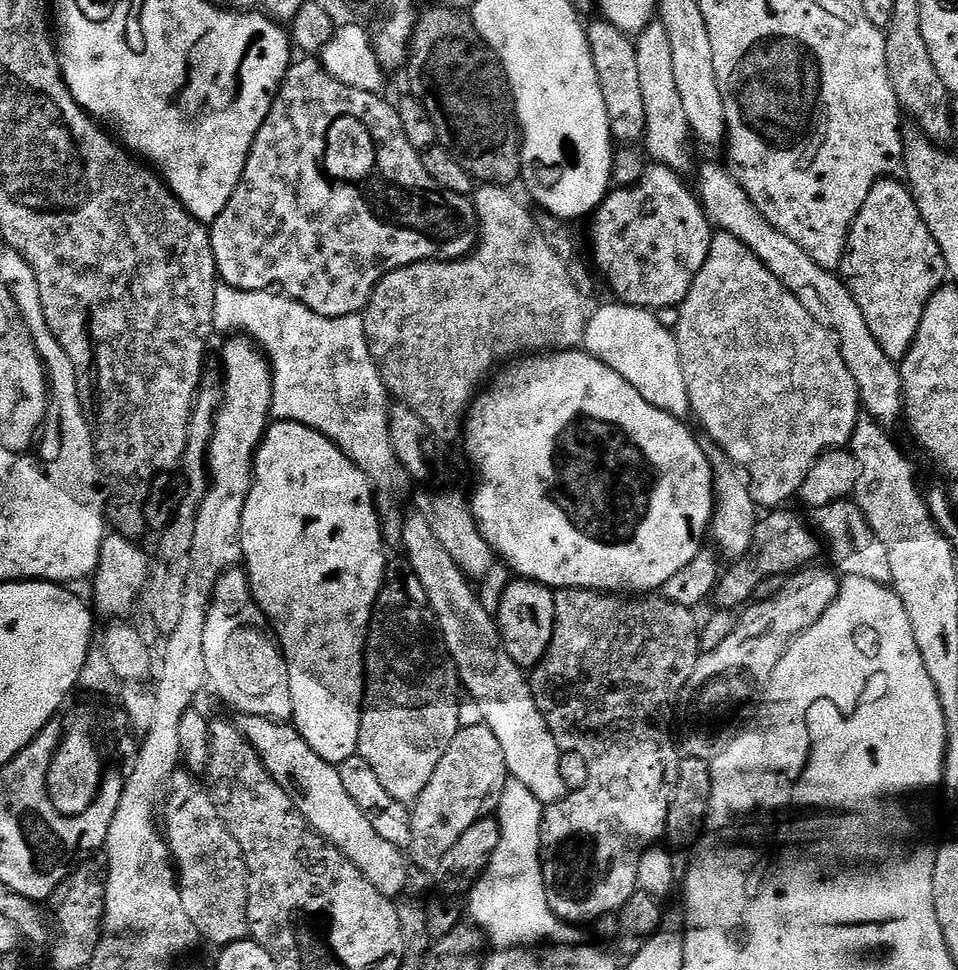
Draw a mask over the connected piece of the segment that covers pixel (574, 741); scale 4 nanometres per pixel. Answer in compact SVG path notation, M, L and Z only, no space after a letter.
M562 588L555 593L554 602L554 634L548 647L548 653L536 665L530 676L532 693L536 699L542 718L546 718L546 726L556 739L557 746L563 751L582 754L590 766L590 778L586 786L577 792L568 792L557 804L545 807L540 831L540 859L544 861L544 885L548 887L548 905L552 913L572 926L581 926L591 918L610 916L619 913L620 909L630 902L630 898L640 888L638 866L642 862L642 854L649 848L659 845L668 831L668 815L674 790L678 786L678 772L682 759L681 749L674 739L674 717L678 712L680 695L690 682L690 674L694 674L694 666L702 655L700 646L701 625L697 622L697 613L686 606L678 606L663 598L625 598L620 594L609 594L590 588Z

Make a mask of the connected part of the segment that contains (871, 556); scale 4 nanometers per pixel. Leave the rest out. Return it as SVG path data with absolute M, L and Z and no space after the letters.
M851 499L839 500L830 506L822 506L811 513L810 524L813 529L822 537L823 547L826 549L826 556L830 561L831 567L835 569L841 577L847 578L870 578L870 582L879 584L892 584L892 570L890 568L890 554L886 551L886 545L882 543L882 538L870 530L870 522L862 514L862 510Z

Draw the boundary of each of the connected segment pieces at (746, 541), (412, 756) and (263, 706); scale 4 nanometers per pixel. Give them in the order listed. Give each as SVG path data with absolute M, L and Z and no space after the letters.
M705 439L703 445L706 458L712 467L712 491L714 493L710 540L711 543L712 540L716 543L715 551L725 561L728 559L728 562L735 562L751 550L752 543L756 540L758 505L756 499L752 497L752 490L747 479L742 475L741 469L732 463L732 459L712 440Z
M389 579L380 589L364 641L364 702L358 730L358 755L370 762L390 798L398 798L398 802L409 806L415 804L422 790L426 790L426 782L430 782L434 770L438 770L438 762L442 762L450 742L454 742L462 727L459 716L462 699L460 673L442 642L436 616L427 603L416 596L411 596L400 580Z
M243 567L230 568L218 578L212 604L206 614L206 628L202 630L202 651L206 654L206 674L210 688L213 688L230 707L237 708L237 713L270 718L277 722L291 721L292 699L288 663L280 650L280 641L272 631L272 623L252 597L252 585L248 583L248 573Z

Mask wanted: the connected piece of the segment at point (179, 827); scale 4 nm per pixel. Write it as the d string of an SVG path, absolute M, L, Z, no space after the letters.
M177 771L170 781L166 799L162 804L162 835L168 842L168 851L178 873L178 883L182 894L182 907L190 914L197 933L212 944L227 946L239 940L249 939L248 931L248 867L244 861L234 834L222 822L218 810L208 795L205 785L200 784L195 775L187 771Z

